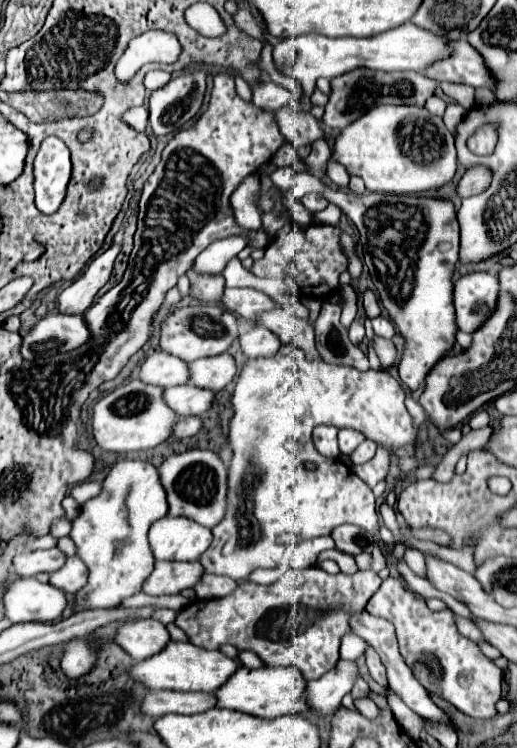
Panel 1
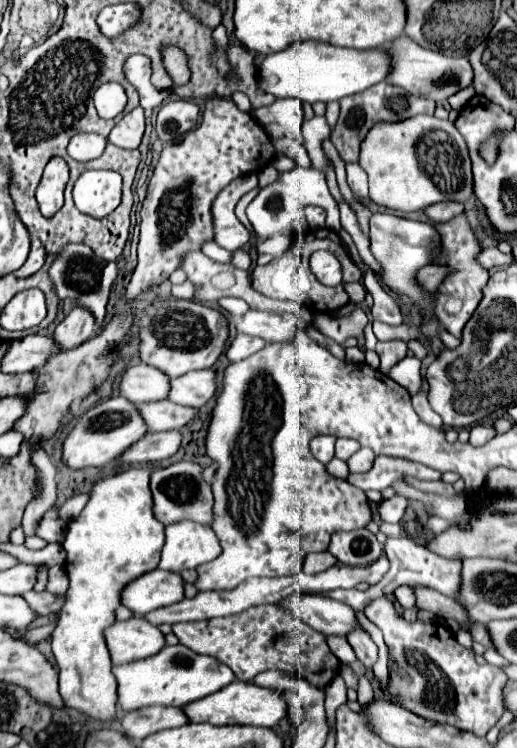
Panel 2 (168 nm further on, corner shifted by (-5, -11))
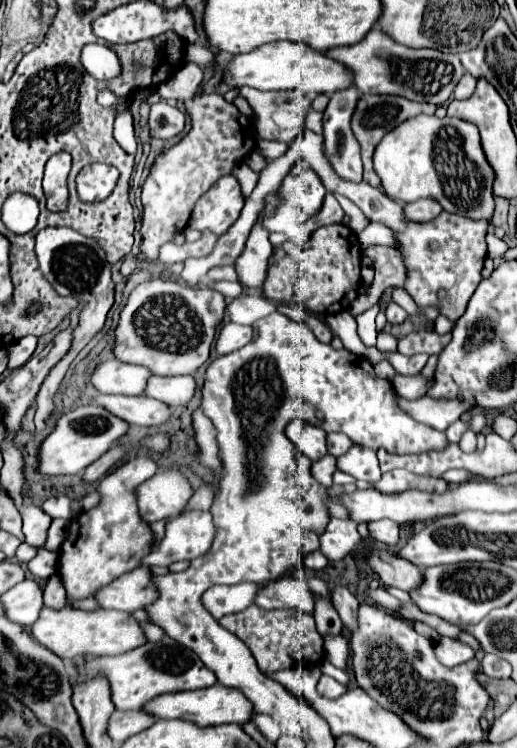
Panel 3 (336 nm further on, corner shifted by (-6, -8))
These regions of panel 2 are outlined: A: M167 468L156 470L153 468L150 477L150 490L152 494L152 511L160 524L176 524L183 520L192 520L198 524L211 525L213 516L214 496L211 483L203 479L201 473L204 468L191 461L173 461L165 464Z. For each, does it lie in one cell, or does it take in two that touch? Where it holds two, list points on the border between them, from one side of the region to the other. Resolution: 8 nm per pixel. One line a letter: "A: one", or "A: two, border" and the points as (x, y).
A: one

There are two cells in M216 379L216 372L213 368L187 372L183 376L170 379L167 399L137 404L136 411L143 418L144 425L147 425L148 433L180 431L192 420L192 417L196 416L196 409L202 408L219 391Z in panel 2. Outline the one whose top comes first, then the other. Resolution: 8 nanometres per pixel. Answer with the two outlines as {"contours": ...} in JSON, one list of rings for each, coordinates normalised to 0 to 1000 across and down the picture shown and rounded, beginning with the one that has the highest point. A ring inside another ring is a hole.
{"contours":[[[[412,492],[377,495],[333,505],[323,533],[354,544],[391,545],[424,523],[418,507],[418,497]]],[[[325,533],[265,540],[263,549],[284,568],[286,579],[348,576],[379,556],[379,547],[337,540]]]]}

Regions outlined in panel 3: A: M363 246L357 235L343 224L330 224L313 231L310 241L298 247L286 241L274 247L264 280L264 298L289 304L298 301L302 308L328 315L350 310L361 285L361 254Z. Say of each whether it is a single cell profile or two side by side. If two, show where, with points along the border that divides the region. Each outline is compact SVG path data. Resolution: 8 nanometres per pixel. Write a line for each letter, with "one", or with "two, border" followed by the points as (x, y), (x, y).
A: one

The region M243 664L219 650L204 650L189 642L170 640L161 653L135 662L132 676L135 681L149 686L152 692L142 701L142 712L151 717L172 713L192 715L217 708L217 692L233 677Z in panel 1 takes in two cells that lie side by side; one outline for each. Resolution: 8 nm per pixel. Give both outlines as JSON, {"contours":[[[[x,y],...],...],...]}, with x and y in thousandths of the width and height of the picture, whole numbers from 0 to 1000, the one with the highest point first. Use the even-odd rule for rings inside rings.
{"contours":[[[[329,856],[311,873],[282,880],[280,884],[261,885],[255,904],[261,910],[275,912],[296,922],[422,925],[437,910],[451,905],[470,888],[458,881],[445,880],[424,869],[395,869],[366,858]]],[[[296,922],[275,937],[275,952],[300,960],[333,953],[371,956],[420,947],[420,941],[416,925]]]]}

